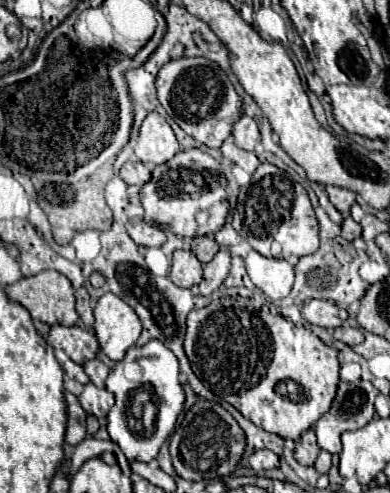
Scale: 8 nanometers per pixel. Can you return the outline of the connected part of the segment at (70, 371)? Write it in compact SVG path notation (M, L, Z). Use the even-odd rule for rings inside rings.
M67 361L65 365L63 365L63 369L65 369L65 375L69 377L69 379L73 379L73 381L79 381L79 383L89 383L89 377L85 375L85 371L83 371L83 367L79 365L79 363L73 363L73 361Z

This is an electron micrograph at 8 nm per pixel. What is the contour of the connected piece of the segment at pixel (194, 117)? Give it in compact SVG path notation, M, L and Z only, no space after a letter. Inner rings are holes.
M181 57L165 63L157 75L157 99L167 115L193 139L207 147L221 147L231 127L243 115L243 101L217 63L203 57Z

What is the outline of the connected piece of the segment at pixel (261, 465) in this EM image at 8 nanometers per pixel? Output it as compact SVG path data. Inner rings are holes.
M261 449L261 451L255 451L251 457L249 457L249 465L251 469L255 471L261 471L261 469L273 469L273 467L279 467L279 457L269 451L269 449Z

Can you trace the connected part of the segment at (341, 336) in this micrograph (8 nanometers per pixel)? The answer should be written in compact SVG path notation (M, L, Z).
M341 325L341 327L337 327L335 331L333 331L333 337L337 339L337 341L343 341L345 345L349 345L349 347L355 347L355 345L359 345L361 341L363 341L363 331L361 329L353 329L351 325Z

